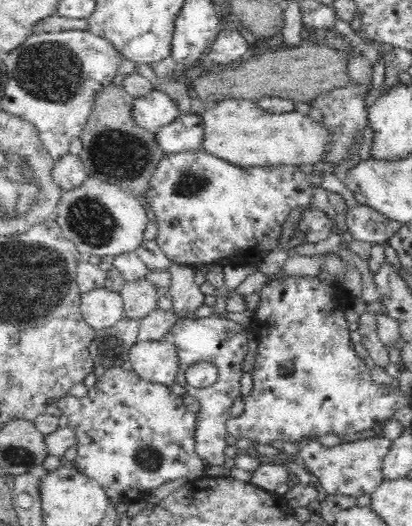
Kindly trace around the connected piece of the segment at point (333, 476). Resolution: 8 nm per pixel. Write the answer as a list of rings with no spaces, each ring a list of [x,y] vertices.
[[[382,436],[369,439],[339,443],[326,447],[318,439],[305,439],[298,443],[300,452],[296,459],[311,474],[317,476],[323,494],[351,497],[371,496],[384,481],[382,462],[387,456],[393,441]]]

